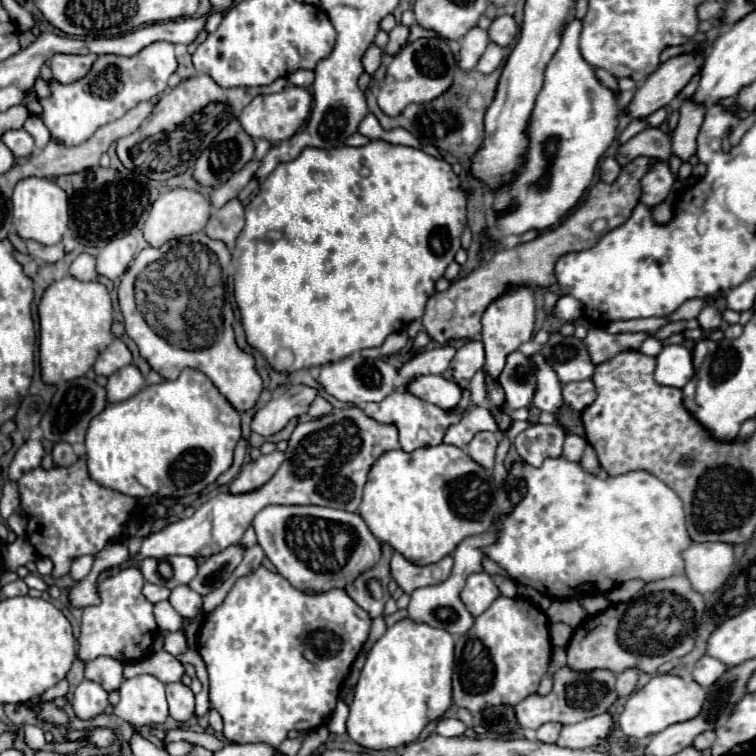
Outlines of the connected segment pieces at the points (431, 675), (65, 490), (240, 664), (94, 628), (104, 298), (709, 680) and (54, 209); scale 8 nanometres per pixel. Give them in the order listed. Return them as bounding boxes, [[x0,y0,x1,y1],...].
[[348,619,454,751],[20,457,138,577],[196,565,370,747],[78,565,158,663],[40,275,112,383],[692,655,726,689],[11,177,68,245]]

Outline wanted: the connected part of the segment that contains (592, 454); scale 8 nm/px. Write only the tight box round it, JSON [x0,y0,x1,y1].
[580,445,600,473]

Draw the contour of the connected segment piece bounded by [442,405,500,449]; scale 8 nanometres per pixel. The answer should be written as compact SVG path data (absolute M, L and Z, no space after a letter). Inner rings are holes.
M470 405L464 411L462 419L446 429L442 441L446 445L456 445L456 447L464 449L472 441L472 437L480 431L492 431L492 433L500 431L500 427L492 415L490 405L480 405L480 407Z

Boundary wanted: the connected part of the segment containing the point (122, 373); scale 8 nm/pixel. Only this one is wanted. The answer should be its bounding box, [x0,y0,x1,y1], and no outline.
[106,365,144,403]

